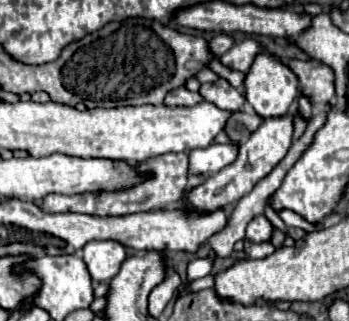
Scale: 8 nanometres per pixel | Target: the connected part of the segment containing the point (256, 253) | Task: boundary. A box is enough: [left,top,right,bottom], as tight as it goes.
[244,241,274,259]

